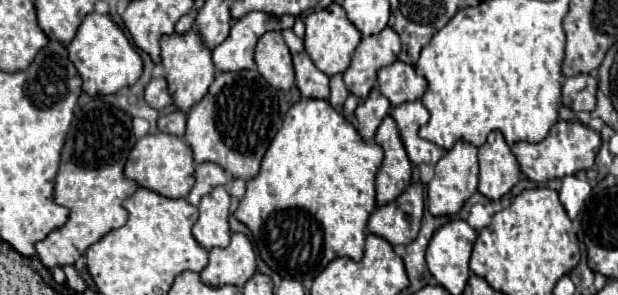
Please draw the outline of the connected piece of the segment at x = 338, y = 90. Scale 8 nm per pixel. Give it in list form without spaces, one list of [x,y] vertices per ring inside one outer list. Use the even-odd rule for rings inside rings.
[[[341,73],[333,75],[333,77],[331,77],[331,95],[329,95],[329,103],[333,105],[335,111],[339,111],[339,113],[343,111],[343,103],[345,103],[345,99],[347,99],[347,95],[349,95],[349,91],[345,89],[343,75],[341,75]]]

